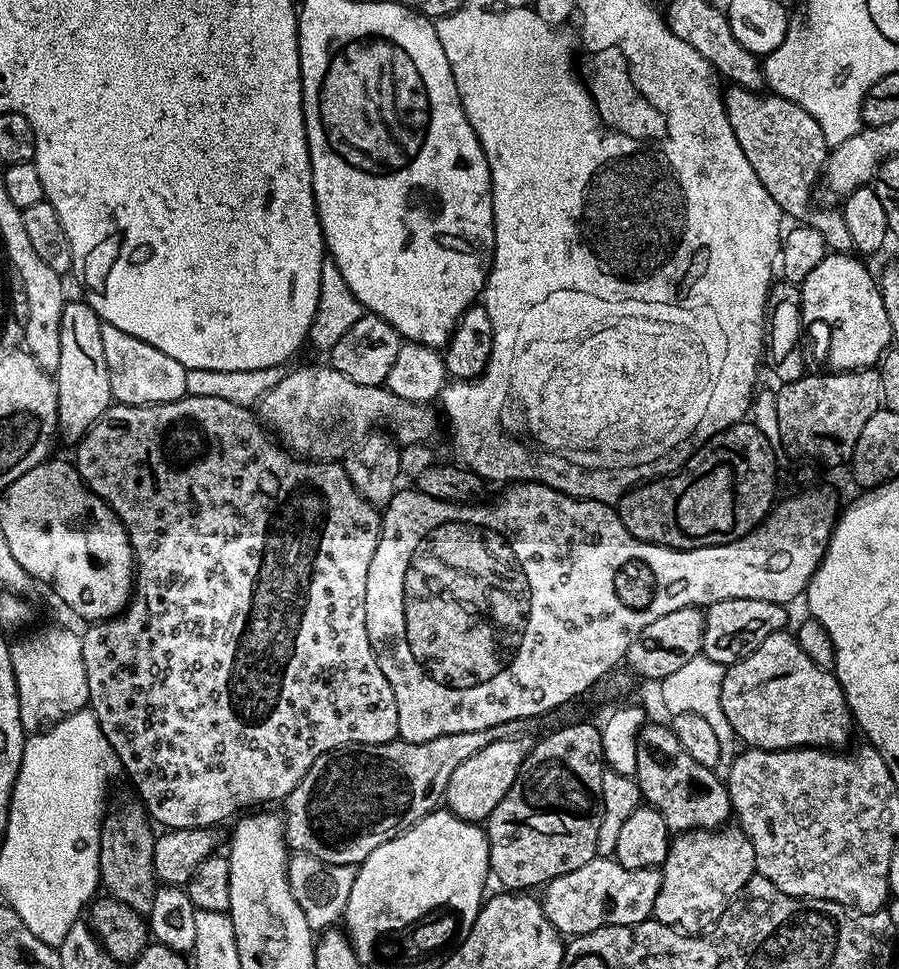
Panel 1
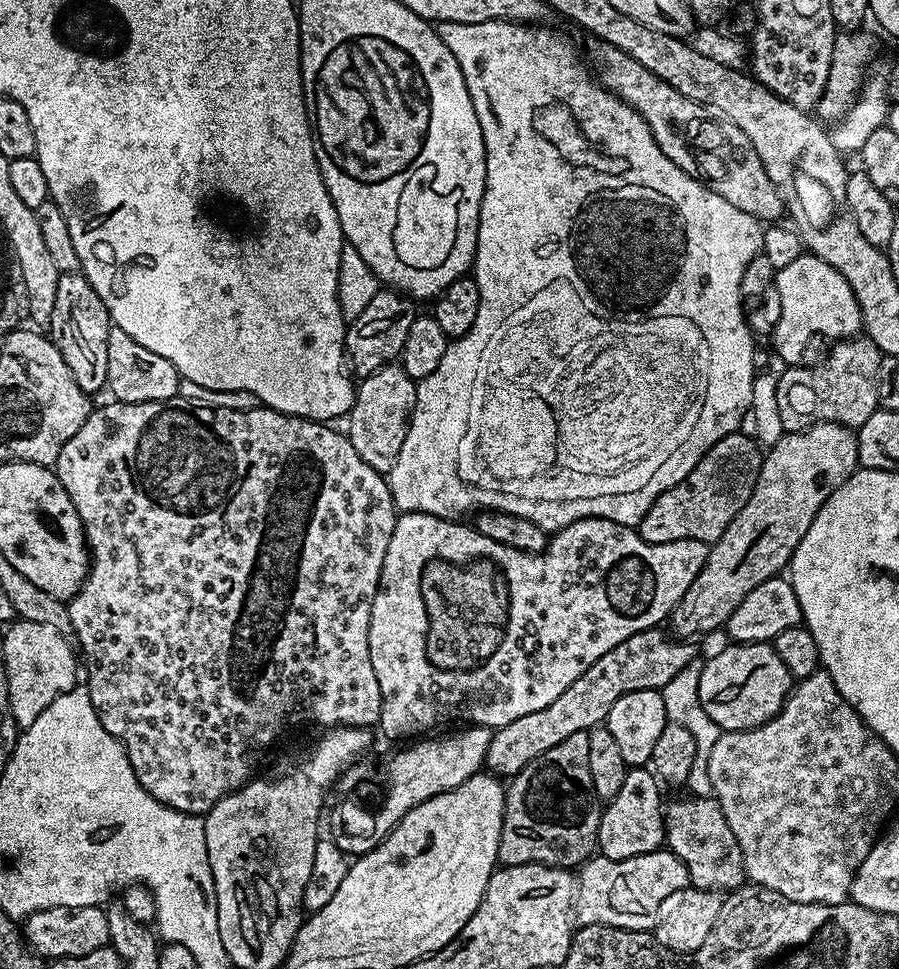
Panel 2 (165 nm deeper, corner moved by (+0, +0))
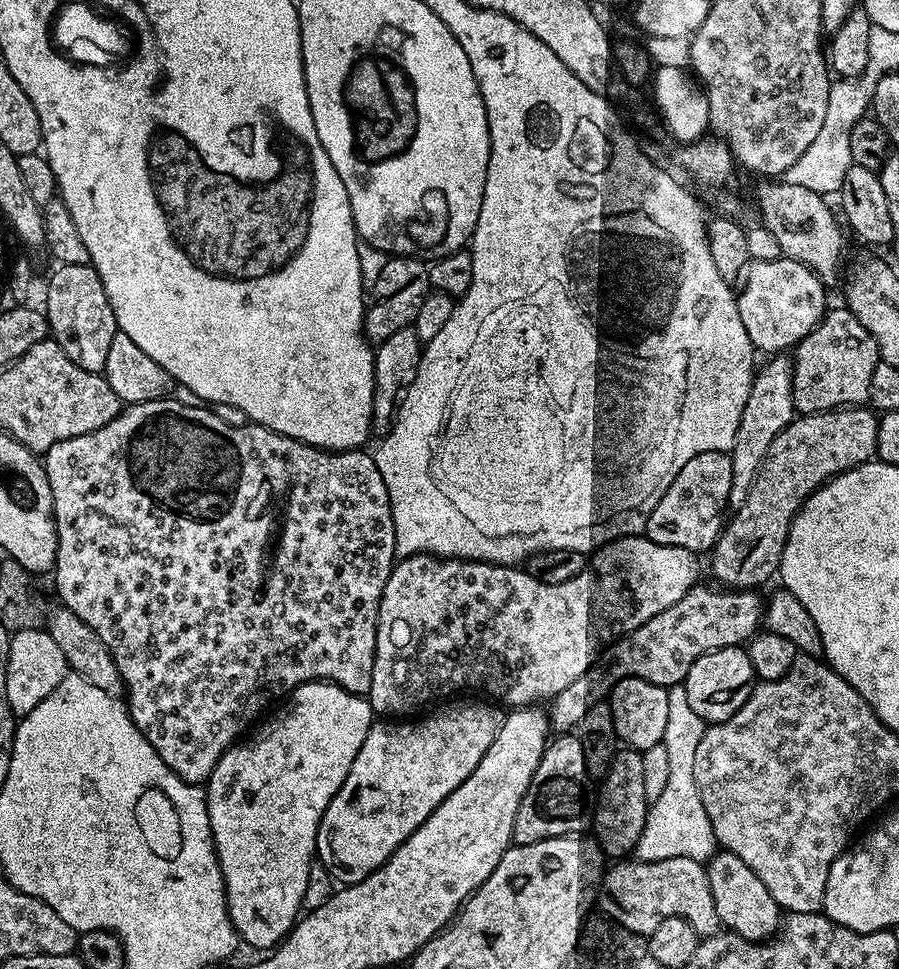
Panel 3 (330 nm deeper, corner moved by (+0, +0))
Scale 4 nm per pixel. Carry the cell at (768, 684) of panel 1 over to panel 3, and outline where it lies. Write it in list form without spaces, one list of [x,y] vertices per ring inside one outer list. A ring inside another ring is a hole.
[[[737,646],[702,654],[702,658],[698,658],[694,666],[690,666],[683,686],[694,714],[698,714],[698,718],[702,718],[708,724],[721,724],[748,701],[756,683],[754,666],[750,666],[747,651]]]

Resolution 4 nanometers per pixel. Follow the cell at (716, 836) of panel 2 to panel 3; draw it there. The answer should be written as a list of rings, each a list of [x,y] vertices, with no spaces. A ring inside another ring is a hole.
[[[723,850],[717,851],[707,861],[710,894],[714,894],[714,910],[718,910],[721,925],[729,931],[756,943],[771,939],[779,931],[782,923],[782,909],[778,902],[762,886],[762,878],[738,858],[738,854],[730,854]]]

